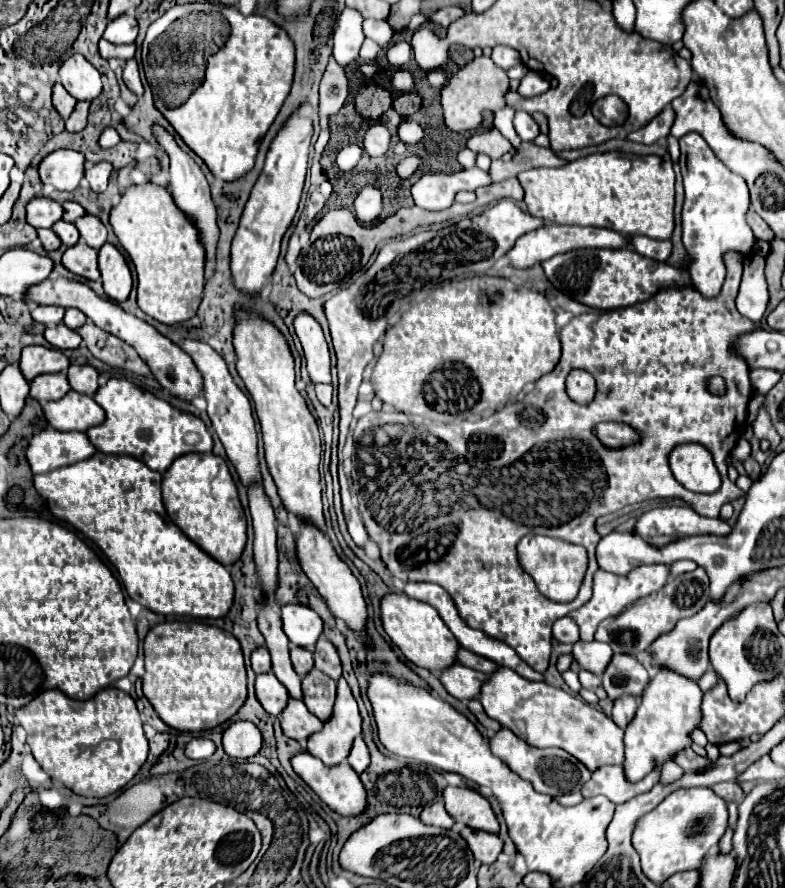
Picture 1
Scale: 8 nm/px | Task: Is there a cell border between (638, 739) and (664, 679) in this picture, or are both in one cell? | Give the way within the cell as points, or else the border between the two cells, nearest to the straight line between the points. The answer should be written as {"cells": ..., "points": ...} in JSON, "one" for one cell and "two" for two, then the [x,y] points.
{"cells":"one","points":[[650,710]]}

